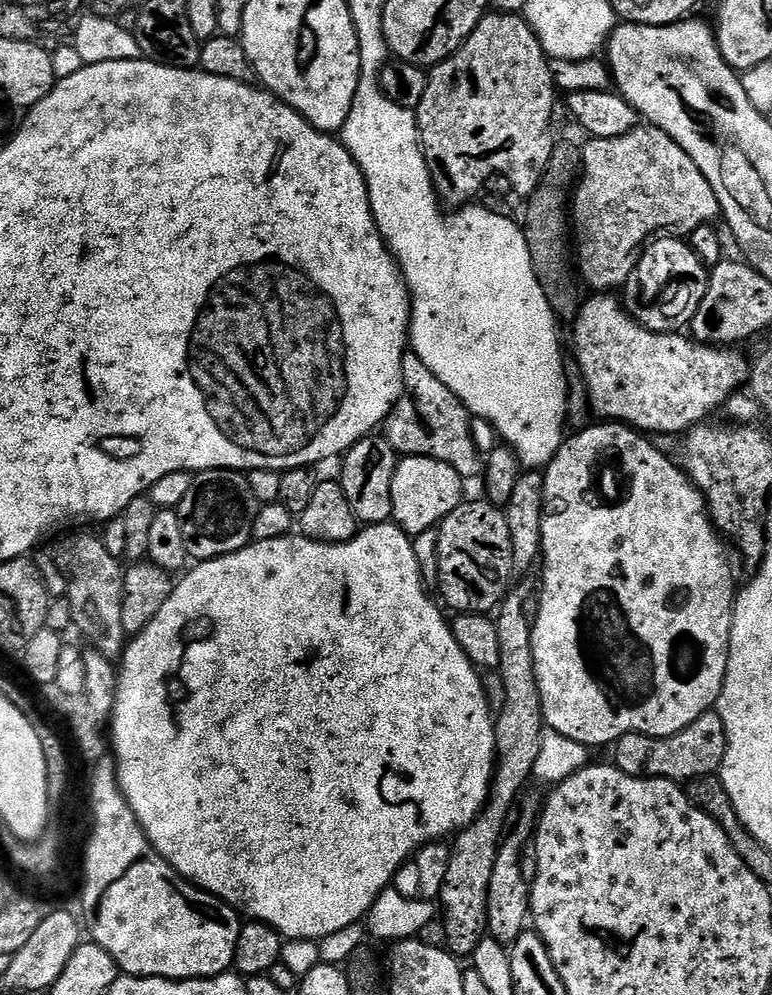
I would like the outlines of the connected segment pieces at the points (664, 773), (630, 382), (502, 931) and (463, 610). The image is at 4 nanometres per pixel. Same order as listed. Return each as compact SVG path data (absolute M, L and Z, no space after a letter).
M719 711L702 714L686 730L678 730L673 736L643 736L637 732L626 734L616 741L611 749L611 763L622 774L630 774L643 780L670 780L674 784L687 785L690 780L703 776L715 776L724 765L724 755L728 749L726 726L722 726Z
M596 294L591 297L593 300L585 299L570 324L572 356L584 379L588 400L593 410L600 415L597 417L626 424L645 434L657 432L660 436L679 437L712 418L708 416L714 415L735 394L736 387L745 383L750 364L736 350L697 344L684 334L646 330L624 311L621 301L614 297L612 294Z
M535 811L521 814L516 832L509 831L503 837L500 851L496 853L494 870L490 874L486 894L486 932L503 946L511 946L525 932L530 920L530 884L526 876L524 880L524 872L520 869L520 851L527 840L529 843L533 839L537 819Z
M461 502L438 525L436 542L439 599L444 599L456 614L488 614L499 608L509 587L511 559L509 527L506 526L503 511L487 502Z

